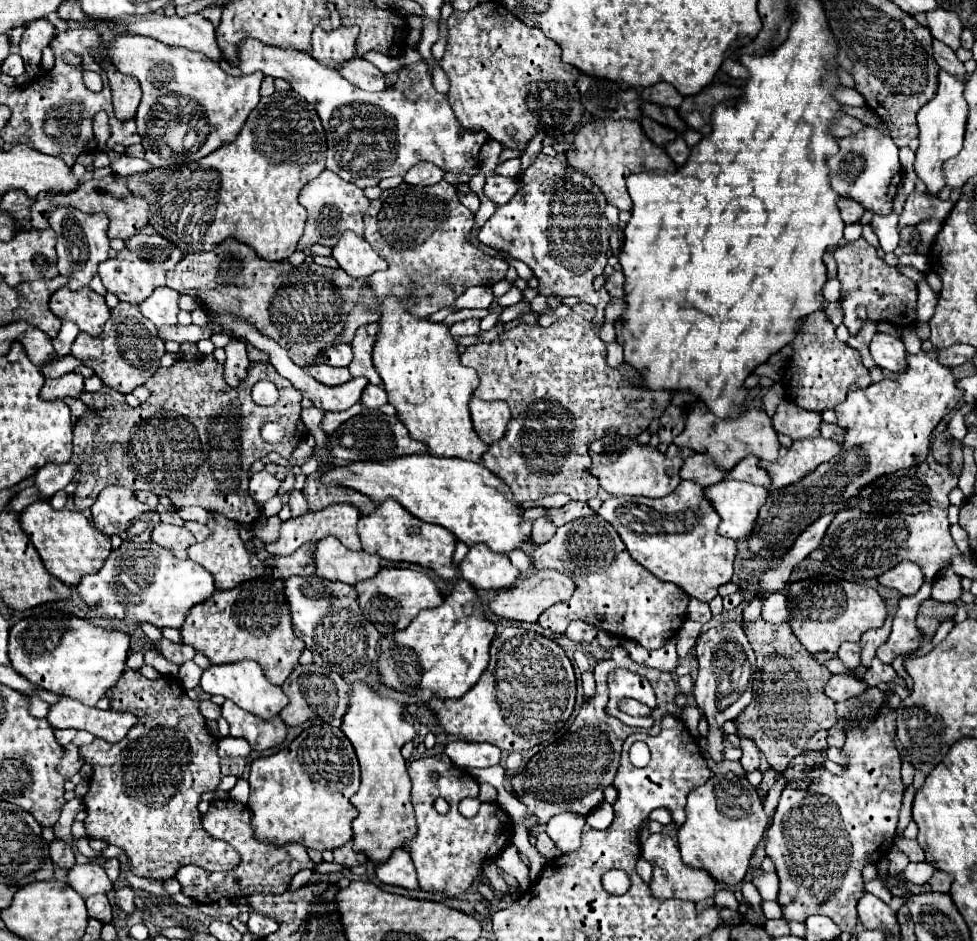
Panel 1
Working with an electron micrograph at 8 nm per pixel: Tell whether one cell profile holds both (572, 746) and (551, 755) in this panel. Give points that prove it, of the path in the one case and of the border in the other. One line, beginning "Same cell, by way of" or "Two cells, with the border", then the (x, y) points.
Same cell, by way of (562, 749)

